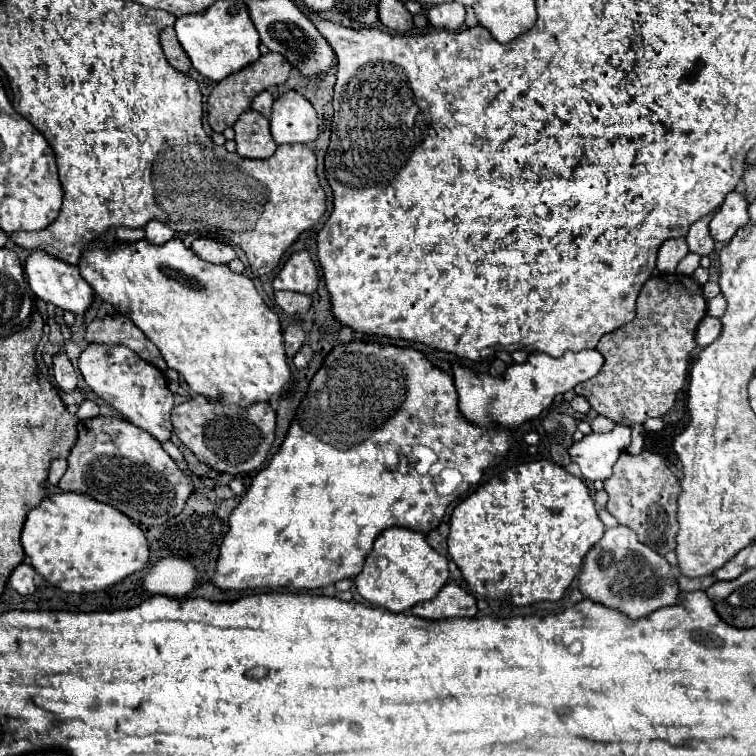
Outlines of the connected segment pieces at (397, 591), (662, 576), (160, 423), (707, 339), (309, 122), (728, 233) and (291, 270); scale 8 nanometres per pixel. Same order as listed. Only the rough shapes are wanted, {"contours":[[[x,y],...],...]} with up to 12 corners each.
{"contours":[[[389,528],[355,586],[405,612],[439,594],[449,560],[425,534]],[[627,526],[585,556],[579,592],[631,620],[677,604],[665,556]],[[87,346],[85,384],[159,442],[173,394],[127,346]],[[707,316],[695,330],[699,346],[711,344],[721,332],[719,318]],[[297,90],[273,102],[277,144],[319,136],[315,108]],[[729,192],[709,224],[727,244],[749,222],[745,192]],[[311,256],[287,258],[273,288],[313,294],[319,282]]]}

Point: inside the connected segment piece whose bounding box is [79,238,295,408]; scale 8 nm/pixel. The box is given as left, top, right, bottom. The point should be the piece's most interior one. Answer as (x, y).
(211, 325)

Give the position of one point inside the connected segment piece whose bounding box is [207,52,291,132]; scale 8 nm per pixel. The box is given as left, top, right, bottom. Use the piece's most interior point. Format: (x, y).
(231, 97)

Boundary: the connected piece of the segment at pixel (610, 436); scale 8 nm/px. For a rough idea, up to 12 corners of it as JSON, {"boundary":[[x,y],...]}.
{"boundary":[[631,430],[587,434],[569,448],[585,480],[607,480]]}

